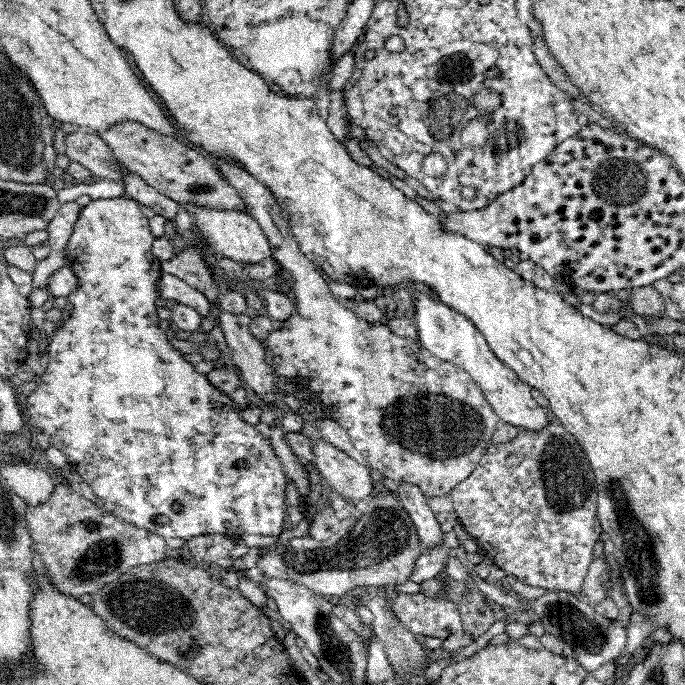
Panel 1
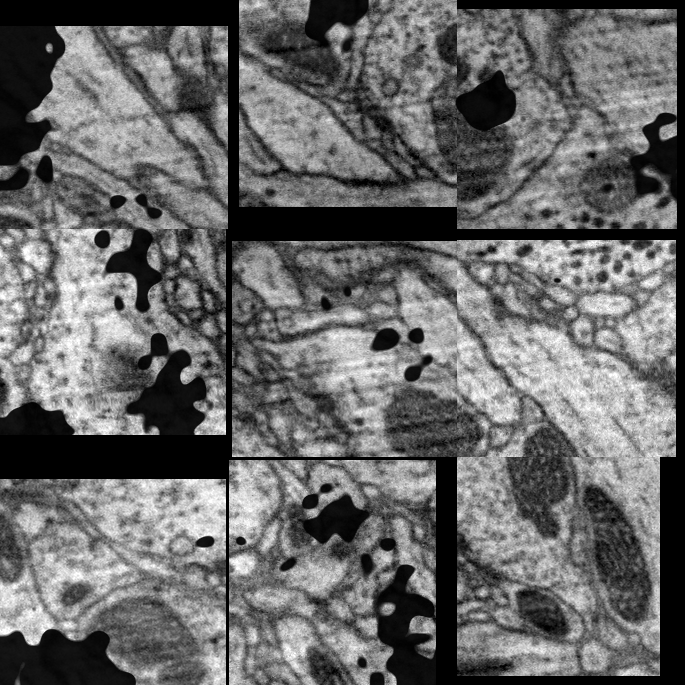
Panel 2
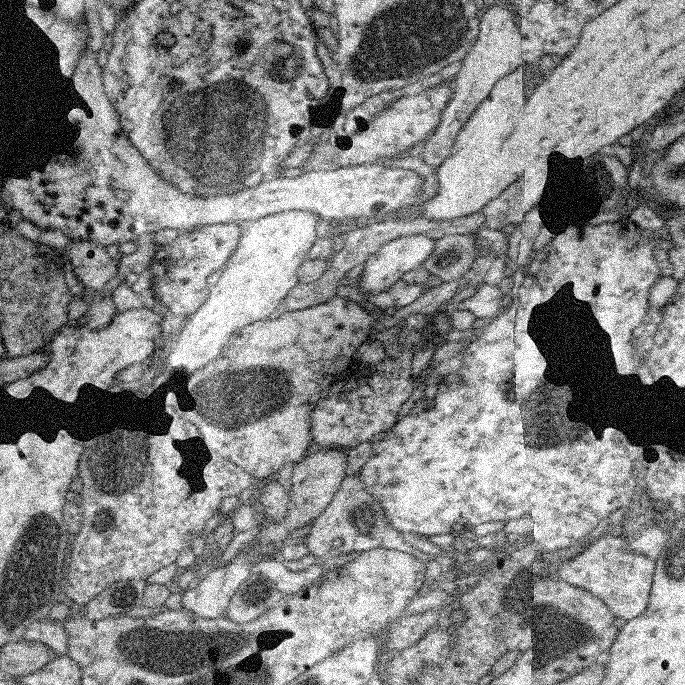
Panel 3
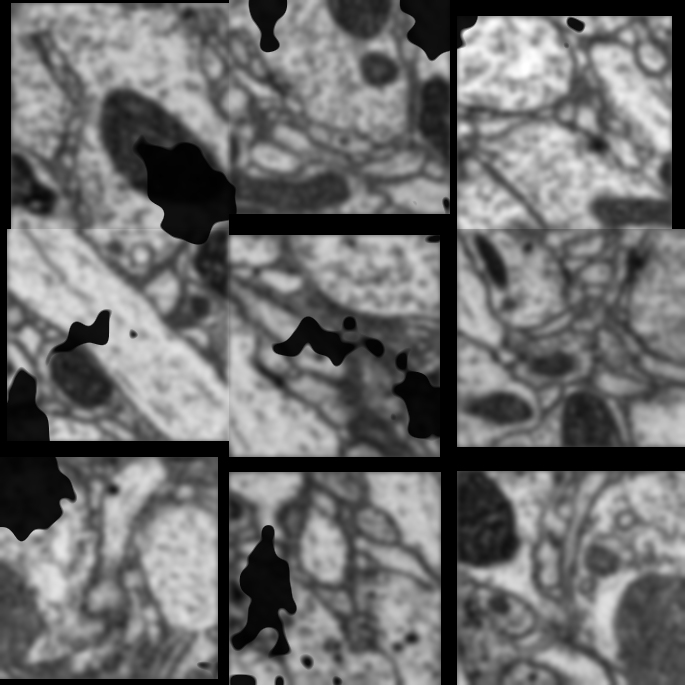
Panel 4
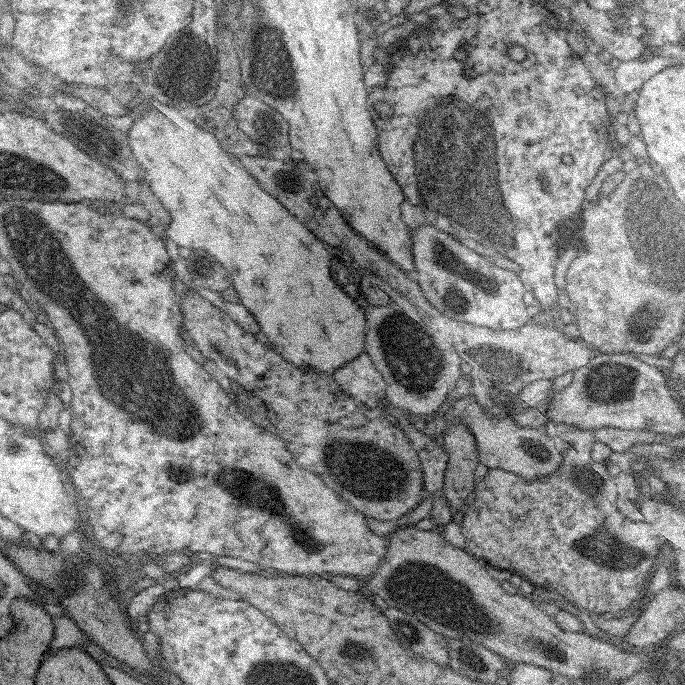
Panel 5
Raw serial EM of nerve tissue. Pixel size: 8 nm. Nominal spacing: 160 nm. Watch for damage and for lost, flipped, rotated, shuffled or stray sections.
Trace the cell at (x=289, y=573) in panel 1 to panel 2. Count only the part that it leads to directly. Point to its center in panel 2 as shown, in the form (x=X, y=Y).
(x=319, y=573)

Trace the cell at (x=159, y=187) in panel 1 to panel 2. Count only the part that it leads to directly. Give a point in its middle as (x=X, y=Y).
(x=594, y=218)

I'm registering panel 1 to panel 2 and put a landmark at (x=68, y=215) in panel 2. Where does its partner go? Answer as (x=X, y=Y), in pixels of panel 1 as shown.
(x=69, y=190)

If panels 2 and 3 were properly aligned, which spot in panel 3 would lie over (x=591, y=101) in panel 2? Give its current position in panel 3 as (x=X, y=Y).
(x=84, y=72)

